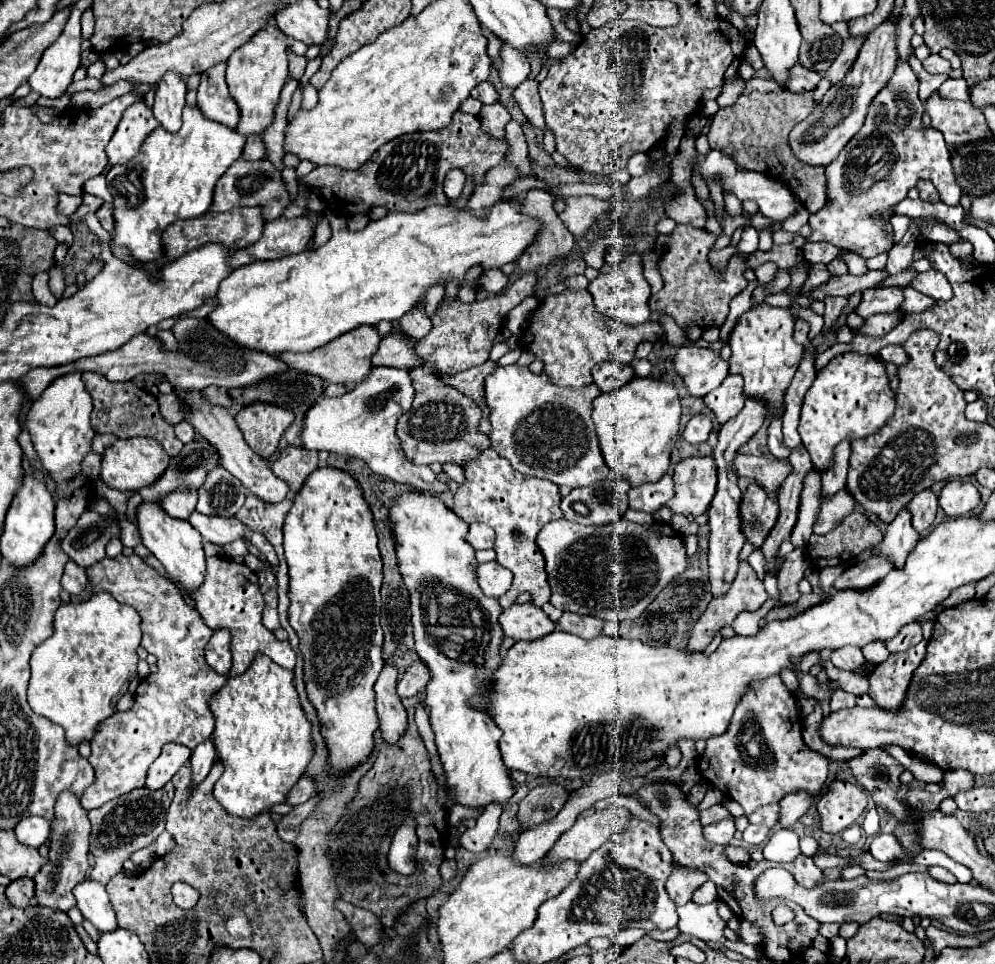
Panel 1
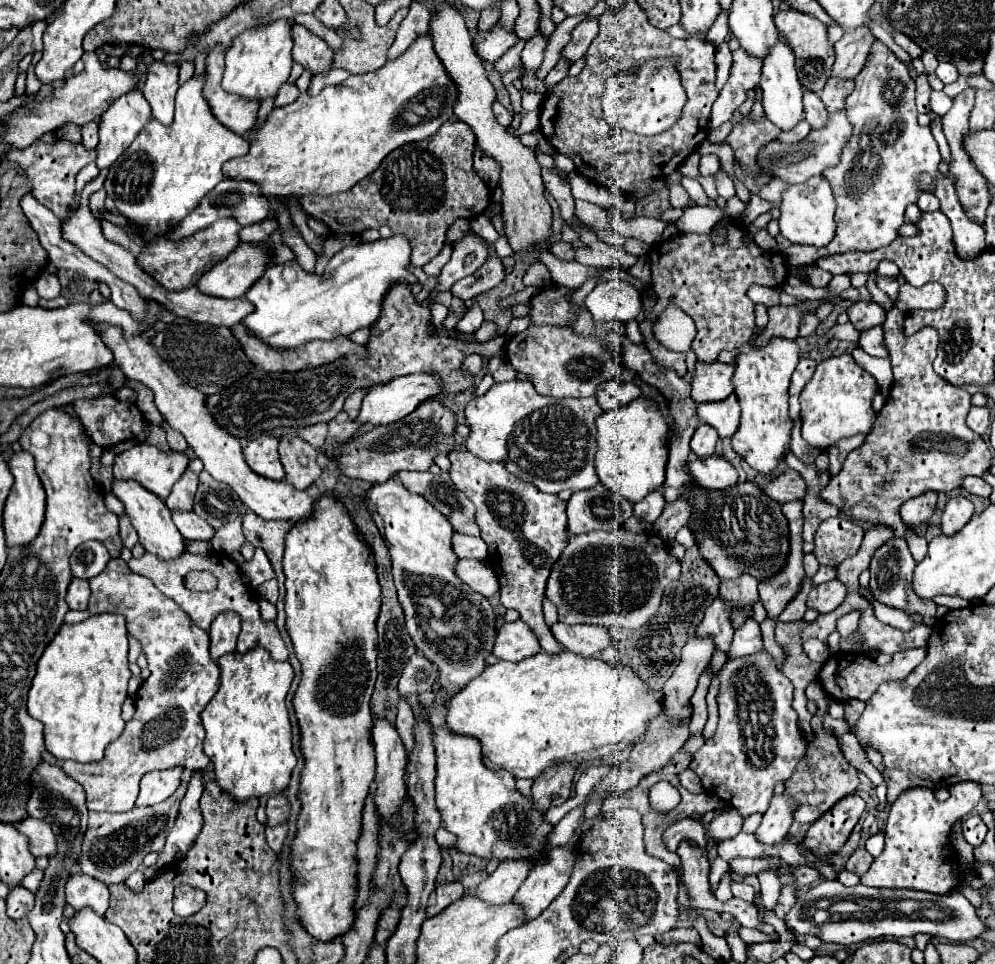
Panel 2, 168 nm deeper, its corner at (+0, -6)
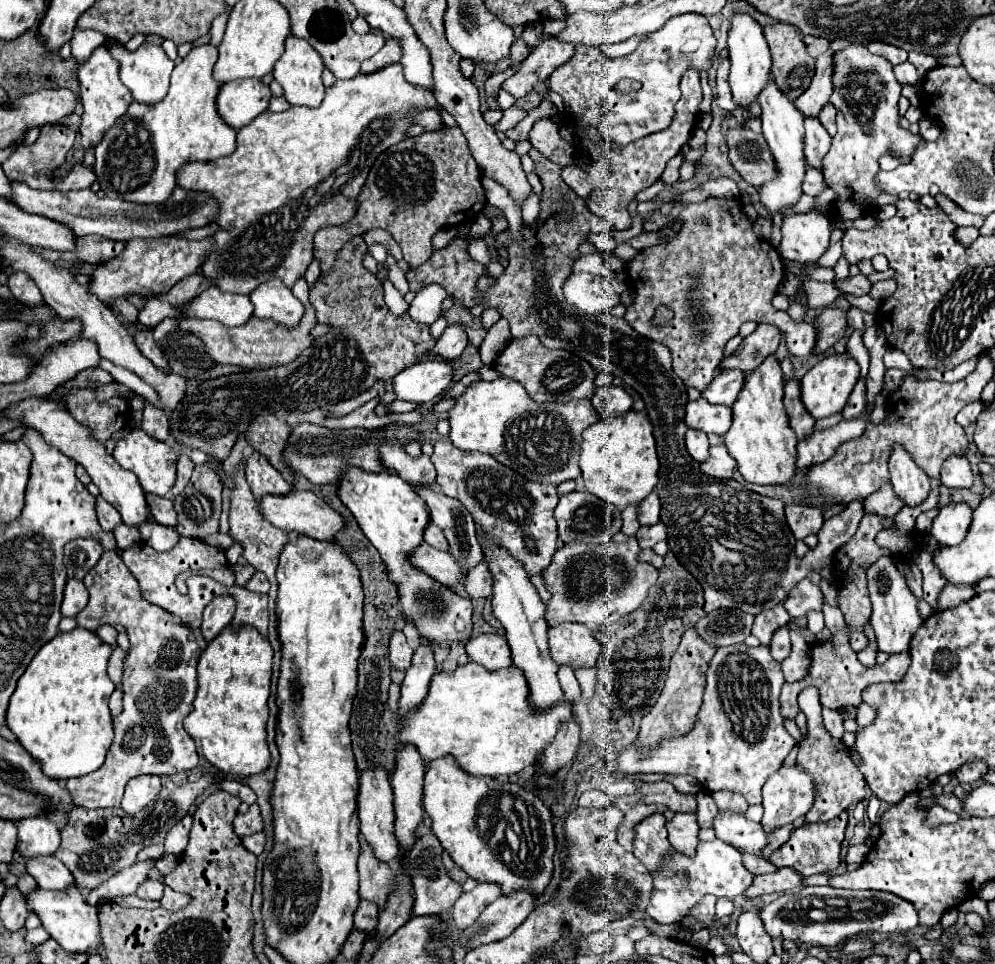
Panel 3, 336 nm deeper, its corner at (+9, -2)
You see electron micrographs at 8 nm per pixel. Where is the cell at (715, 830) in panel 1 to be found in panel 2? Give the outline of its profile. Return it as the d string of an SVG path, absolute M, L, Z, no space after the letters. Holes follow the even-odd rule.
M729 807L709 823L709 839L711 841L731 839L741 831L741 827L743 827L741 813L735 807Z

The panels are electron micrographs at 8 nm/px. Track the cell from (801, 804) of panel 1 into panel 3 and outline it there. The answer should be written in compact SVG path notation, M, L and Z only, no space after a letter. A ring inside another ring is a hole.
M806 687L798 695L798 705L806 715L806 735L804 735L804 739L798 747L796 767L802 769L804 773L812 775L814 789L816 789L814 805L810 807L810 811L804 817L806 817L806 821L828 821L828 819L840 815L844 809L848 809L852 803L858 803L858 801L864 799L866 781L860 775L860 771L854 767L850 753L848 753L850 749L840 739L834 739L832 735L828 735L828 731L824 729L824 725L822 725L822 703L820 703L818 689ZM834 767L840 767L840 771L834 769Z

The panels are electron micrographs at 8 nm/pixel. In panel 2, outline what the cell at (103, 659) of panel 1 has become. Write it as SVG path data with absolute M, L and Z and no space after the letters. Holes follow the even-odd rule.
M93 615L77 625L63 625L55 639L49 643L45 653L37 663L37 675L31 683L27 697L27 711L33 719L45 725L43 739L45 749L61 761L79 761L79 763L99 763L103 759L105 747L115 741L125 727L121 719L121 705L127 697L127 681L131 677L127 663L127 629L125 617L121 615Z

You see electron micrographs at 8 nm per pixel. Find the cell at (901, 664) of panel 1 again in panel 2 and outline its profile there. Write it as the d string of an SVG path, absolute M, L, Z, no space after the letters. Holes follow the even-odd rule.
M925 647L907 649L907 651L901 651L901 653L895 653L891 663L877 665L873 659L869 659L863 653L853 653L853 655L851 653L835 653L825 661L823 669L819 671L819 683L831 699L841 699L841 701L863 699L863 701L867 701L877 691L877 687L881 683L905 679L925 659L925 655L927 655Z

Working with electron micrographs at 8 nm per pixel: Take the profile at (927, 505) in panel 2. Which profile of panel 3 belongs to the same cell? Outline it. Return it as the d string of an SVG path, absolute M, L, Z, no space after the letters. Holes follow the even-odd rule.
M894 447L890 471L894 493L904 501L904 505L916 507L926 501L930 493L930 479L924 475L924 471L920 471L920 467L916 467L912 457L902 447Z

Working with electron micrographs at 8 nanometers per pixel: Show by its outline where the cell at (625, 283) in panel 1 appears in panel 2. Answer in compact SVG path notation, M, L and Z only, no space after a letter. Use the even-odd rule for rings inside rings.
M621 279L599 281L595 289L587 295L585 307L593 315L595 323L623 321L635 319L641 311L641 295L639 291Z

